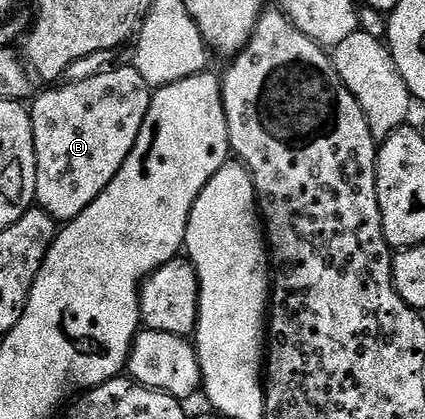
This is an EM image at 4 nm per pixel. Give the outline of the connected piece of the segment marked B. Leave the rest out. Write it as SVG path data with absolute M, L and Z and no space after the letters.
M133 66L97 72L74 84L64 84L50 87L50 92L38 95L31 104L37 163L35 204L58 222L83 214L103 194L111 178L119 174L139 138L139 130L143 130L151 99L149 83Z

